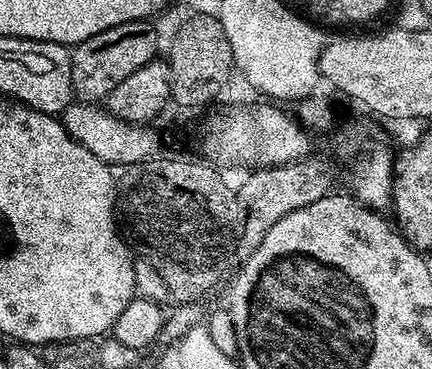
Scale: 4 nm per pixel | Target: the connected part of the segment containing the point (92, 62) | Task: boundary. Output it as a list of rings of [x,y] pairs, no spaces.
[[[151,20],[127,21],[118,27],[110,27],[85,41],[79,41],[71,50],[72,91],[79,100],[89,103],[103,102],[138,67],[157,60],[156,29]]]

